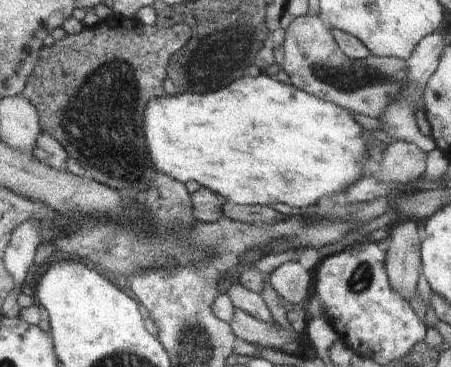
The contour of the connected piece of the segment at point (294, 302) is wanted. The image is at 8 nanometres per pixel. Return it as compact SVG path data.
M298 261L287 262L270 274L270 280L282 299L298 309L300 302L307 297L311 275Z

